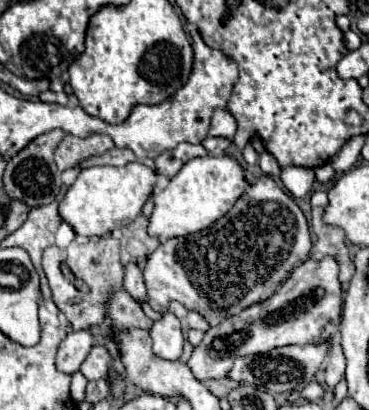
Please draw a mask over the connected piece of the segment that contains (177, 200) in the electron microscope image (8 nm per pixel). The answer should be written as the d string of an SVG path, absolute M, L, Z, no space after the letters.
M207 155L191 159L173 179L169 179L167 189L153 197L155 209L153 215L149 217L147 231L153 237L169 239L169 237L185 237L189 233L207 229L235 205L235 201L245 193L245 187L247 181L243 175L243 167L237 163L235 157Z

